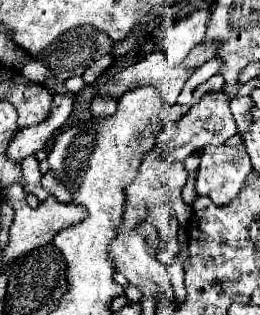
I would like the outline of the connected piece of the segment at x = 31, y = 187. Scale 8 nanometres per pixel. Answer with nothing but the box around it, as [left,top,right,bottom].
[21,158,51,202]

